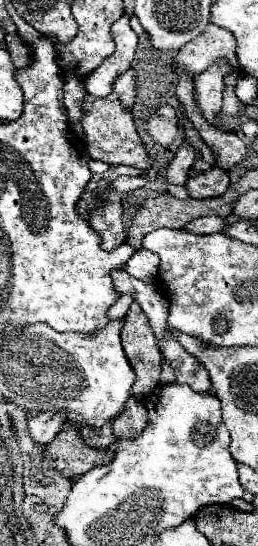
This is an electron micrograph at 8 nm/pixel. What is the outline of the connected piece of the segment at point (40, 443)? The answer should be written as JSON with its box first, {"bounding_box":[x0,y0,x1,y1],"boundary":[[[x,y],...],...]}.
{"bounding_box":[29,413,65,447],"boundary":[[[39,413],[29,419],[29,435],[37,447],[47,447],[61,431],[65,417],[59,413]]]}

